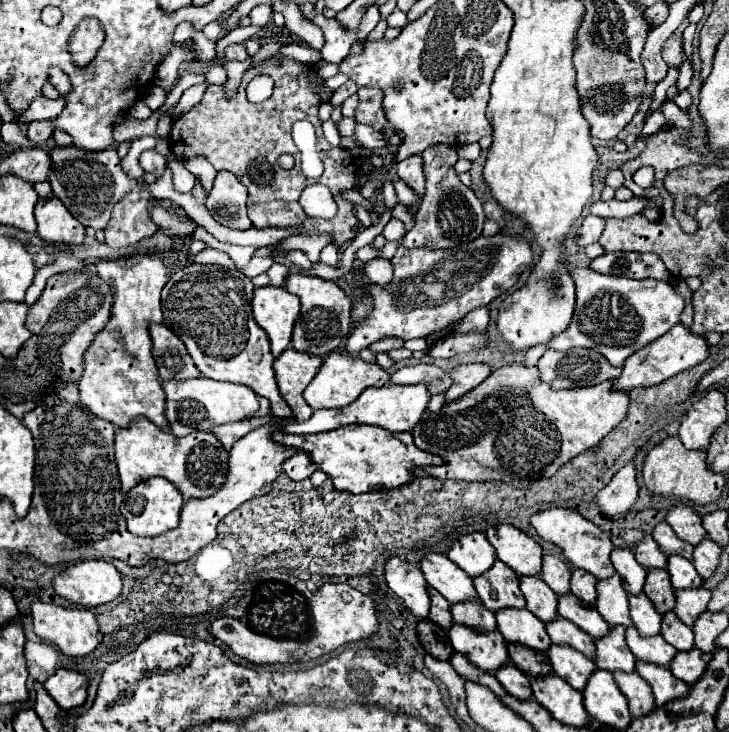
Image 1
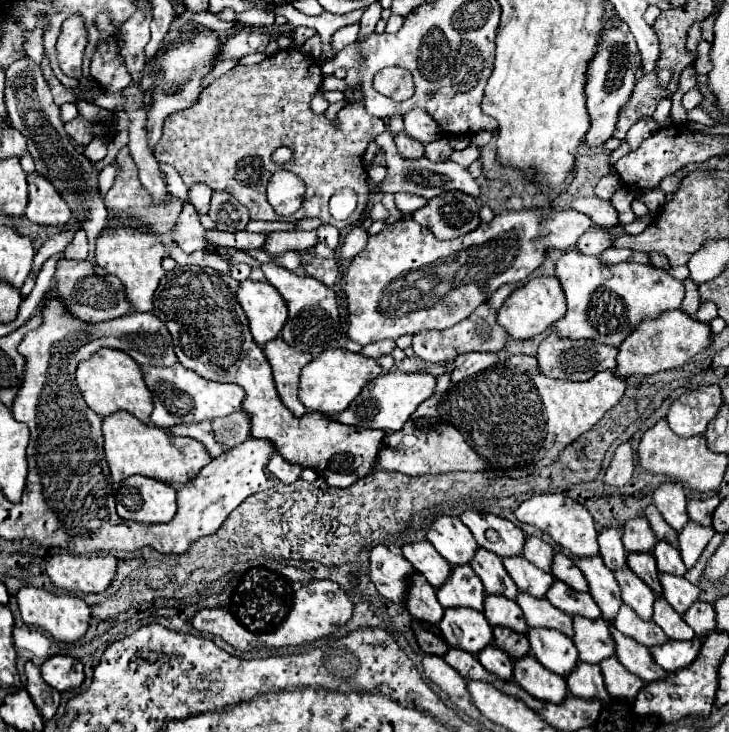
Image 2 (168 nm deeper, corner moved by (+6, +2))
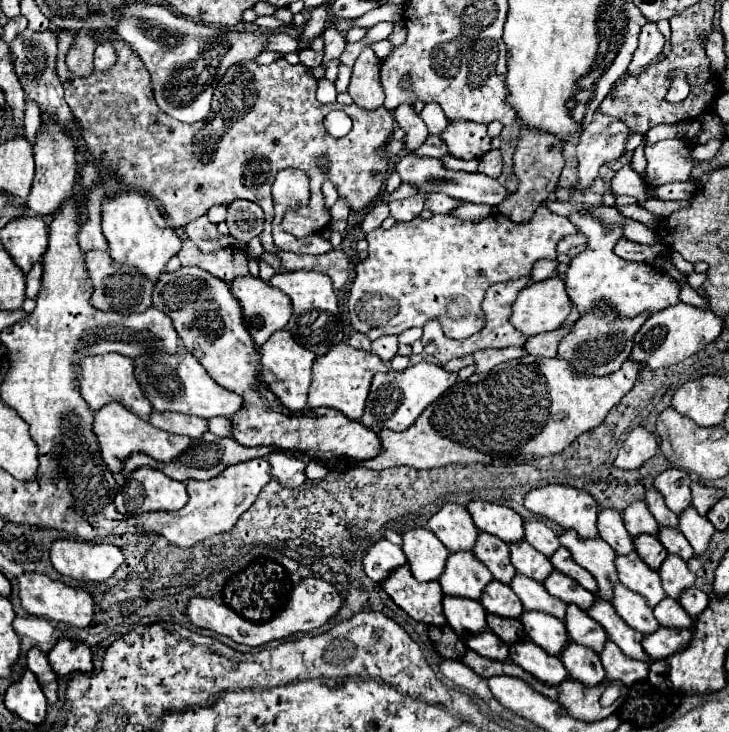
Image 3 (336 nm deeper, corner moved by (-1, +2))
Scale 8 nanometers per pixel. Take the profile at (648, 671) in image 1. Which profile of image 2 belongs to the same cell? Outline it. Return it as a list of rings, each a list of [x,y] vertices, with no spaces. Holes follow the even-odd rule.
[[[609,621],[609,631],[611,631],[611,637],[615,641],[615,655],[617,659],[631,671],[635,673],[637,677],[641,677],[645,683],[649,681],[657,681],[661,677],[667,675],[665,669],[661,669],[653,657],[649,657],[649,649],[641,643],[637,643],[635,639],[631,637],[625,637],[623,633],[619,633],[615,627],[613,627],[613,621]]]

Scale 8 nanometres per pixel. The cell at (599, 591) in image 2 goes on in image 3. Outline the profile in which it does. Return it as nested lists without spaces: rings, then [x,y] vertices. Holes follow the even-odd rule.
[[[564,531],[560,535],[560,543],[572,553],[572,559],[584,567],[598,581],[598,597],[604,601],[612,601],[614,587],[618,583],[616,573],[616,553],[608,547],[606,541],[598,539],[582,539],[576,537],[574,531]]]

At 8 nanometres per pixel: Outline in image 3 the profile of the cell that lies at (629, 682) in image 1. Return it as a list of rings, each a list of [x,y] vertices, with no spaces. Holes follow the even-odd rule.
[[[606,641],[600,659],[608,681],[620,681],[624,685],[632,685],[648,677],[648,665],[644,661],[628,659],[612,641]]]

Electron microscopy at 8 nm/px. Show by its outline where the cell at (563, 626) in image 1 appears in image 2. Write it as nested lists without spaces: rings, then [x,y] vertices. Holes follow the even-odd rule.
[[[517,593],[517,605],[523,611],[523,617],[529,627],[549,627],[573,637],[573,621],[567,613],[559,611],[557,607],[549,605],[545,597],[533,597],[529,593]]]

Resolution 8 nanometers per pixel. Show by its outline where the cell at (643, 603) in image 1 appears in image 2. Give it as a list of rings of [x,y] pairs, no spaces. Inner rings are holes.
[[[629,567],[617,569],[615,577],[617,577],[619,587],[621,587],[623,603],[629,605],[641,619],[651,619],[653,601],[657,595],[649,589],[649,585],[645,581],[641,581],[635,573],[631,573]]]

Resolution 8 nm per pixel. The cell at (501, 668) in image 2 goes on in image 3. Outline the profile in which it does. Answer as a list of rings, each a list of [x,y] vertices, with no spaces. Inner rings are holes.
[[[484,631],[480,635],[472,635],[466,637],[466,645],[470,649],[474,649],[476,653],[480,653],[482,657],[488,659],[496,659],[496,661],[504,661],[508,659],[508,645],[504,641],[500,641],[500,637],[496,637],[490,631]]]

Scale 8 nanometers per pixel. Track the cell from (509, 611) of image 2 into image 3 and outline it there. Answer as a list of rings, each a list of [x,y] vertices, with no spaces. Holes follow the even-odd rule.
[[[490,581],[490,585],[484,589],[480,603],[484,609],[498,617],[508,619],[520,619],[524,613],[524,607],[520,605],[520,599],[512,593],[512,589],[500,581]]]

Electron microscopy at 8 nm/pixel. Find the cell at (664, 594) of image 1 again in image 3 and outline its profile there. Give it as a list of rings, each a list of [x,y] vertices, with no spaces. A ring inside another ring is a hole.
[[[640,535],[634,539],[634,549],[640,555],[640,559],[654,571],[660,569],[664,559],[668,557],[666,549],[660,545],[660,541],[652,535]]]

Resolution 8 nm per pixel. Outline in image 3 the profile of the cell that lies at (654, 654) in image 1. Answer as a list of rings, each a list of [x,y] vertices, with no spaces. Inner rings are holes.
[[[622,583],[616,585],[614,589],[614,599],[612,605],[616,609],[616,613],[636,631],[640,631],[642,635],[654,633],[658,625],[658,621],[652,615],[652,609],[646,605],[644,597],[640,597],[638,593],[626,589]]]

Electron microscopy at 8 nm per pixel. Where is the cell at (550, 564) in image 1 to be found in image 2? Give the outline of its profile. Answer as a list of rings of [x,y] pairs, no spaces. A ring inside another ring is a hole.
[[[527,535],[525,537],[525,547],[523,547],[523,555],[537,565],[539,569],[545,569],[547,573],[551,573],[551,561],[553,561],[553,549],[551,545],[547,545],[541,537],[535,535]]]

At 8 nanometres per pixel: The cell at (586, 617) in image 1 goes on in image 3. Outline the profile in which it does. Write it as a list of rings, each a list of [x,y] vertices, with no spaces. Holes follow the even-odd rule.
[[[552,571],[552,575],[544,581],[544,587],[550,595],[558,597],[560,601],[564,601],[566,605],[574,603],[580,609],[590,609],[596,603],[596,595],[586,591],[584,587],[580,587],[576,581],[572,581],[568,575]]]

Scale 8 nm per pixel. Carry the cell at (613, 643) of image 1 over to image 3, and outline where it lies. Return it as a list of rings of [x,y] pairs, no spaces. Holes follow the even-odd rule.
[[[568,605],[564,625],[574,643],[584,645],[596,653],[602,653],[604,643],[608,641],[608,635],[598,621],[592,621],[592,617],[588,617],[586,611],[582,611],[576,605]]]

